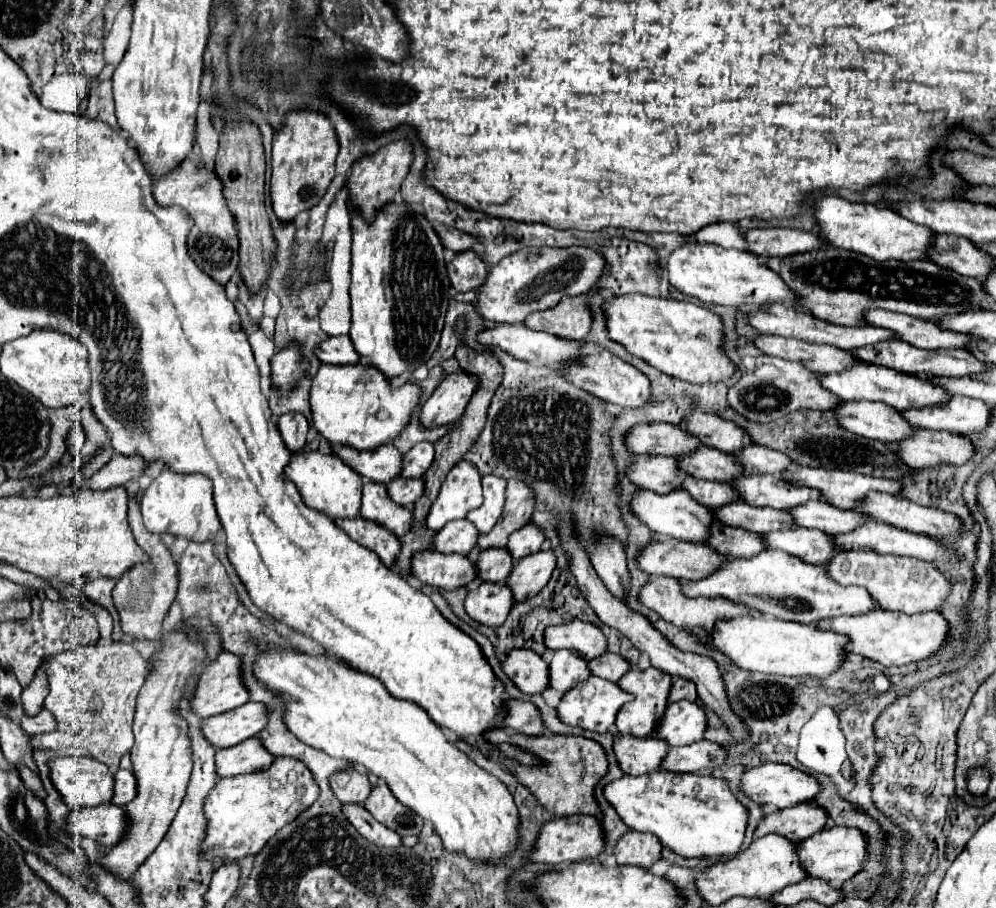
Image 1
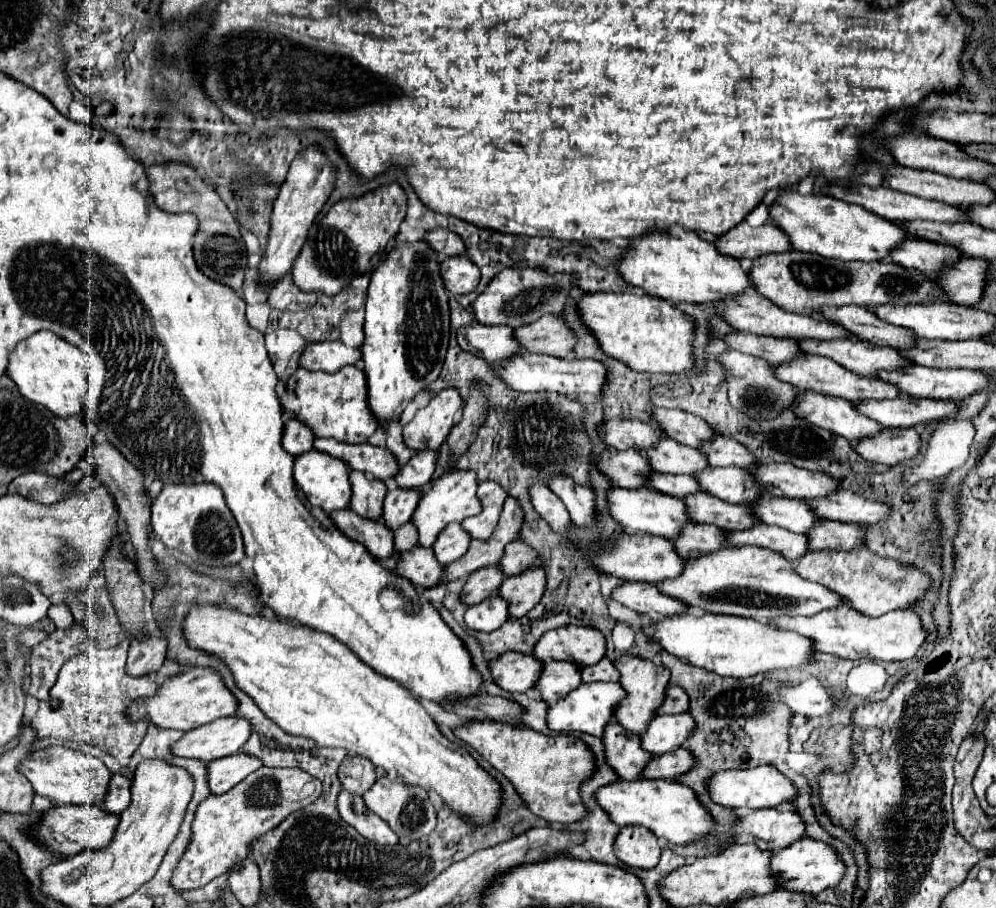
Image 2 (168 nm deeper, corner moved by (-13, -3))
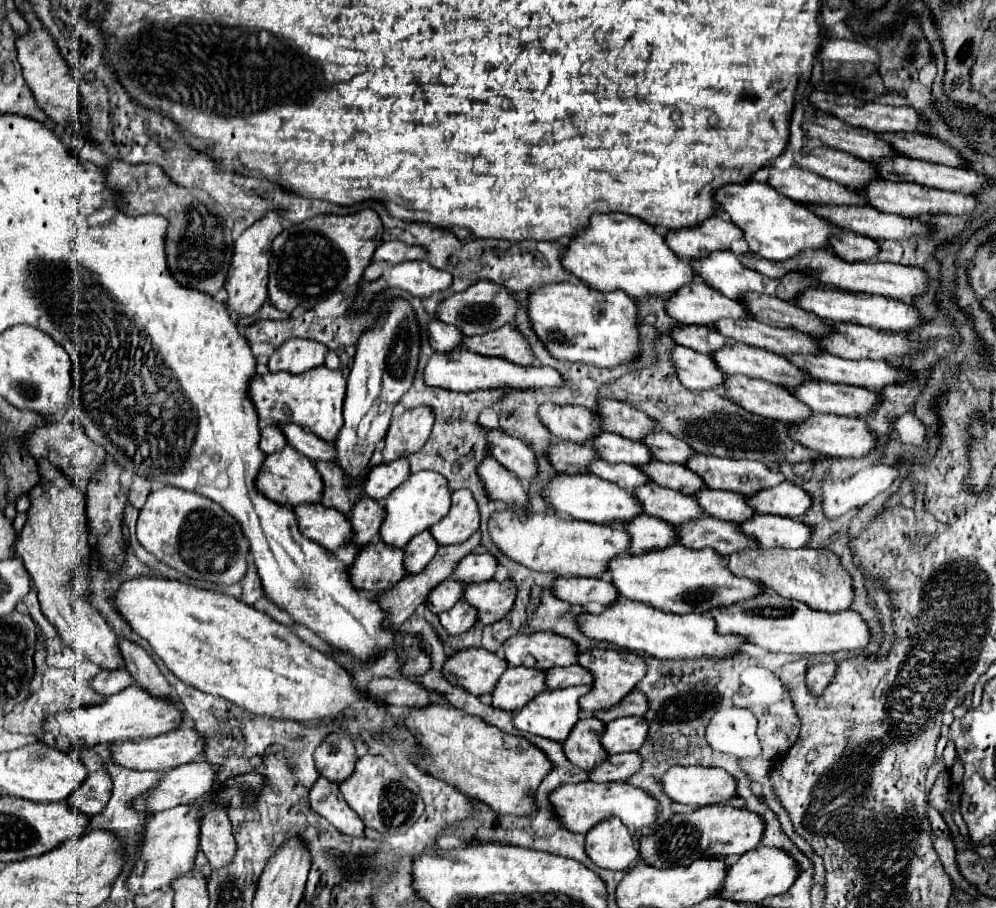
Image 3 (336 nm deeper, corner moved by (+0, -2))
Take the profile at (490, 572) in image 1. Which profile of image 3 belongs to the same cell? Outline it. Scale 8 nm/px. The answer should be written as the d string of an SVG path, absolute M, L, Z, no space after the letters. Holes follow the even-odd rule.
M444 580L442 584L438 584L438 588L434 588L434 592L430 592L426 604L434 614L442 614L446 610L450 610L458 600L462 600L464 596L464 584L460 580Z

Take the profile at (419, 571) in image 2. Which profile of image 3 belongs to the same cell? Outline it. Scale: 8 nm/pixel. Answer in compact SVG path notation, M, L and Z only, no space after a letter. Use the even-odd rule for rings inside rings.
M370 542L350 568L350 578L356 588L366 594L382 594L396 586L404 576L404 552L386 542Z

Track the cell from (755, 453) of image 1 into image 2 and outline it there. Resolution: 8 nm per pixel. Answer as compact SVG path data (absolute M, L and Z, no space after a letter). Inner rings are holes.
M715 437L715 441L711 441L711 445L701 445L699 447L701 453L707 453L707 461L711 461L711 467L749 467L753 463L757 463L757 459L751 455L751 451L747 447L743 447L741 443L737 443L733 437Z

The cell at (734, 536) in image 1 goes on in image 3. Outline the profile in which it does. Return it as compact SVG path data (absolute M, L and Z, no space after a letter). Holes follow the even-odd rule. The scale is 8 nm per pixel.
M648 514L638 516L638 520L634 520L634 524L628 524L626 530L630 530L632 536L630 554L646 554L658 548L668 548L670 544L678 542L672 524Z

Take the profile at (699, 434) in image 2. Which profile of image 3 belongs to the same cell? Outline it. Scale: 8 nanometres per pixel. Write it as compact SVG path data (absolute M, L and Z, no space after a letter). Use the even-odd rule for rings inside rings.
M602 398L598 412L604 418L604 430L618 432L630 440L644 440L656 430L656 420L650 420L648 414L620 400Z

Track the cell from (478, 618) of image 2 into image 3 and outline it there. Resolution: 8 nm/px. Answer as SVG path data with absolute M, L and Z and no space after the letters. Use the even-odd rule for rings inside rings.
M460 600L454 608L440 614L440 622L448 634L464 634L478 622L478 610L474 610L466 600Z

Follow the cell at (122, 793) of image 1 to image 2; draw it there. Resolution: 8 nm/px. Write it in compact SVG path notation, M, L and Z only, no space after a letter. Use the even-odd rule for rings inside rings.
M113 775L111 777L111 785L107 787L107 797L103 799L103 809L113 813L113 815L121 815L129 803L131 803L131 781L123 775Z

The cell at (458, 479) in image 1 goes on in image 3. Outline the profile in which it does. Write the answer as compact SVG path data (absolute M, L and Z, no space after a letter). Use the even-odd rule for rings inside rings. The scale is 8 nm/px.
M418 472L386 498L386 518L380 528L380 538L394 548L404 548L418 532L424 532L436 522L440 522L450 512L450 506L452 490L448 488L446 476L438 472Z

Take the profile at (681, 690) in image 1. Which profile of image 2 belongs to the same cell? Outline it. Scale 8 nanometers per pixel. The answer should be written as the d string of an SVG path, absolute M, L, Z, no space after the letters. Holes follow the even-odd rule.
M669 685L667 687L667 699L663 701L663 705L655 711L655 715L665 715L665 713L685 713L685 709L689 707L689 697L687 693L677 687L677 685Z

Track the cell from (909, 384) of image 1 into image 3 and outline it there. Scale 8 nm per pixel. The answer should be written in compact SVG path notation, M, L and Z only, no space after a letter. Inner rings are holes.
M734 342L730 344L730 348L714 352L712 358L716 360L718 368L726 374L742 374L742 370L754 370L756 374L762 374L760 380L780 384L786 388L798 388L804 380L810 380L810 376L802 368L796 368L784 356L748 344Z

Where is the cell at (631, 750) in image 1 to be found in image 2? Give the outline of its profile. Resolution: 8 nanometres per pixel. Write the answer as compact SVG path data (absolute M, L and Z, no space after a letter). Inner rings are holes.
M611 721L611 725L607 725L607 731L603 731L601 741L605 745L607 765L611 765L611 769L615 769L621 779L631 781L641 777L641 771L651 755L641 749L641 739L635 733Z

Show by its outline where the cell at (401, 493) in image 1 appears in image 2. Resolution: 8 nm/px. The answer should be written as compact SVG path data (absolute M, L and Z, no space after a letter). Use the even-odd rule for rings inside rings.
M399 487L391 489L385 497L385 503L383 503L385 525L391 531L395 531L403 523L407 523L419 503L419 497L421 497L421 493L415 489L399 489Z

